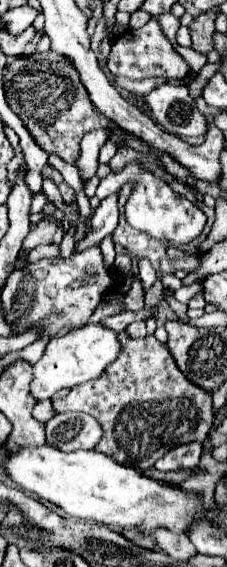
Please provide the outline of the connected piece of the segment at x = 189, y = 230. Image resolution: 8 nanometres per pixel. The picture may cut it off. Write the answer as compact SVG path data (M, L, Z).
M130 163L124 171L110 173L108 177L104 177L96 189L96 197L102 201L110 193L118 193L126 181L134 181L132 195L126 203L126 219L134 229L144 231L156 239L166 239L170 243L190 243L202 233L206 215L186 197L176 195L164 179L158 179L150 171L144 171L138 163Z

